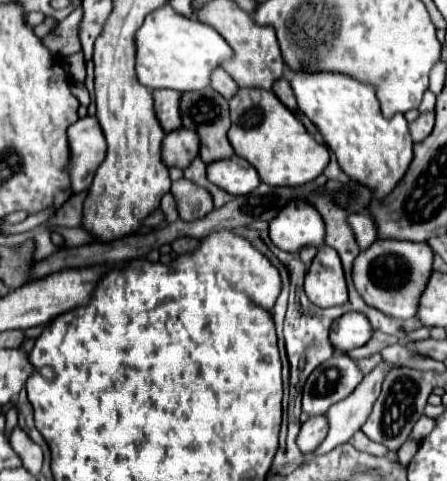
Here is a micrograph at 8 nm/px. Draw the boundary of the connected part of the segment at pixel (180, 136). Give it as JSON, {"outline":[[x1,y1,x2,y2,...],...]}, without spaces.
{"outline":[[179,127,165,135,161,149,165,165,185,169,199,153,199,135,193,129]]}

